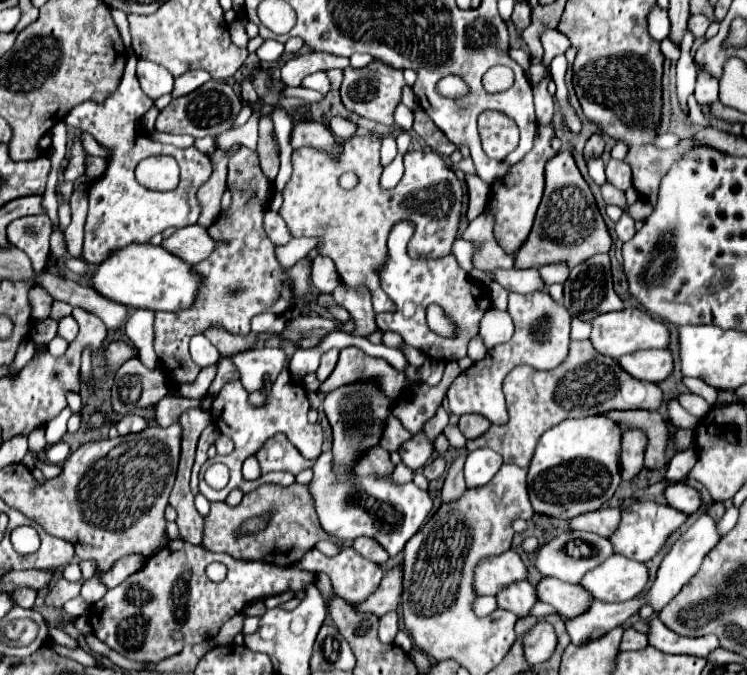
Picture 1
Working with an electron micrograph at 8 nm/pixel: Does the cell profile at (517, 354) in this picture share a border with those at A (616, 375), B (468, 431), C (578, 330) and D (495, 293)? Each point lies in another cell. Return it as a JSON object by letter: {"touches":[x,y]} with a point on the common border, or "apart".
{"A":{"touches":[533,368]},"B":{"touches":[477,414]},"C":{"touches":[570,329]},"D":{"touches":[507,301]}}

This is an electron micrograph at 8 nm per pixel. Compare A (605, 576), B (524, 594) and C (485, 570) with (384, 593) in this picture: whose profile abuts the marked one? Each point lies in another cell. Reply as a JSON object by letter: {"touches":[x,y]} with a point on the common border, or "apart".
{"A":"apart","B":"apart","C":"apart"}

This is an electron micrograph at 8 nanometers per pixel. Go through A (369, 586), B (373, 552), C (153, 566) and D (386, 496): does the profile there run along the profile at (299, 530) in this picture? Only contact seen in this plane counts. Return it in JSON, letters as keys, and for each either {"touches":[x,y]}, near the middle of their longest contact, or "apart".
{"A":{"touches":[303,556]},"B":"apart","C":{"touches":[245,560]},"D":{"touches":[318,516]}}

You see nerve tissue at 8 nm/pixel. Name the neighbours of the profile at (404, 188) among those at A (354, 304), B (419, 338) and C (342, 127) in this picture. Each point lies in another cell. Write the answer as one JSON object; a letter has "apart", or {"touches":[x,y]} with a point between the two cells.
{"A":{"touches":[364,289]},"B":{"touches":[407,254]},"C":{"touches":[348,138]}}

